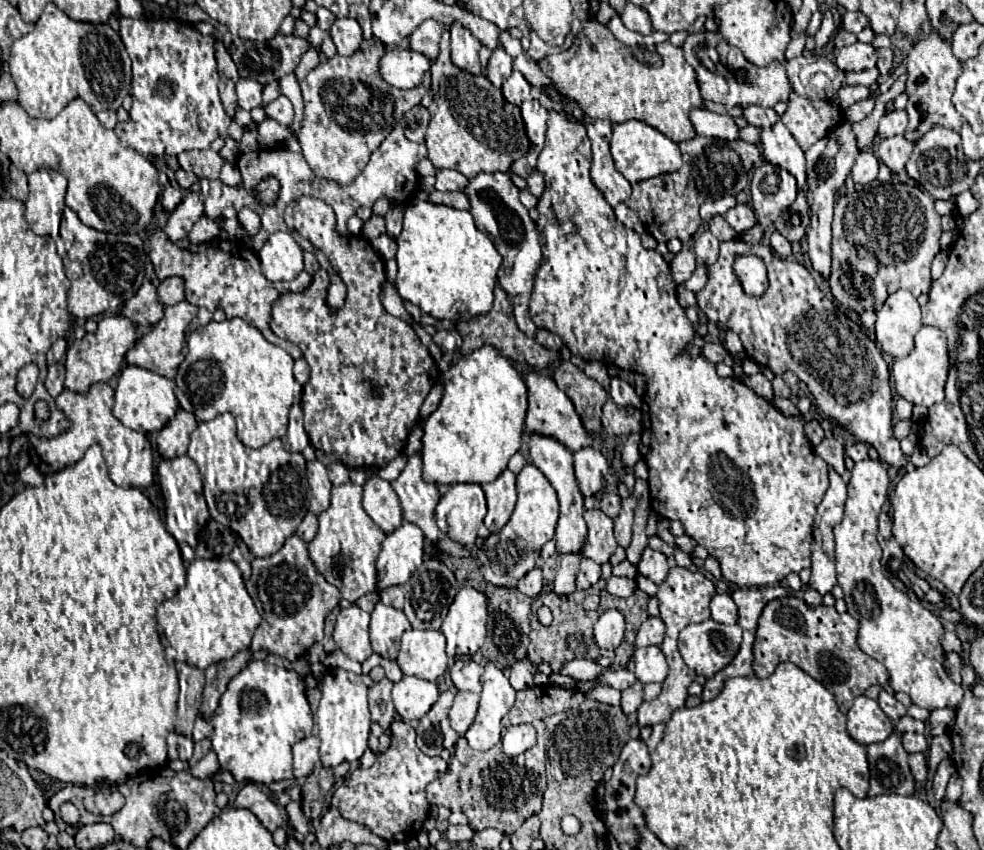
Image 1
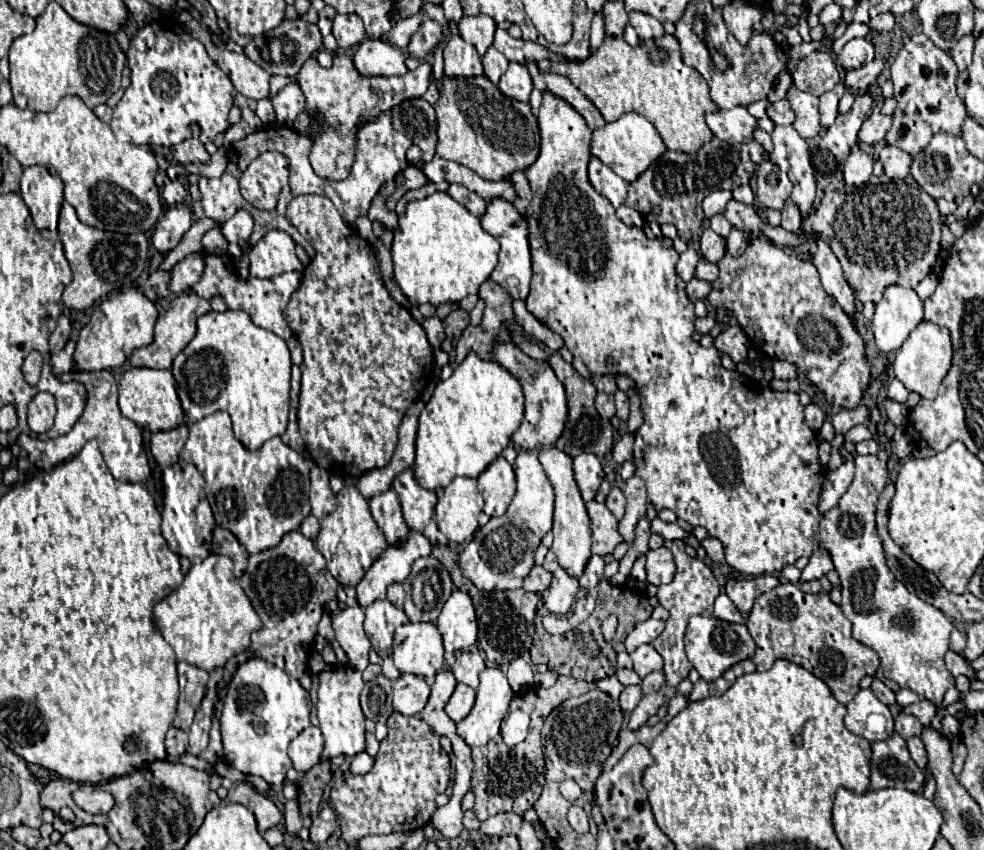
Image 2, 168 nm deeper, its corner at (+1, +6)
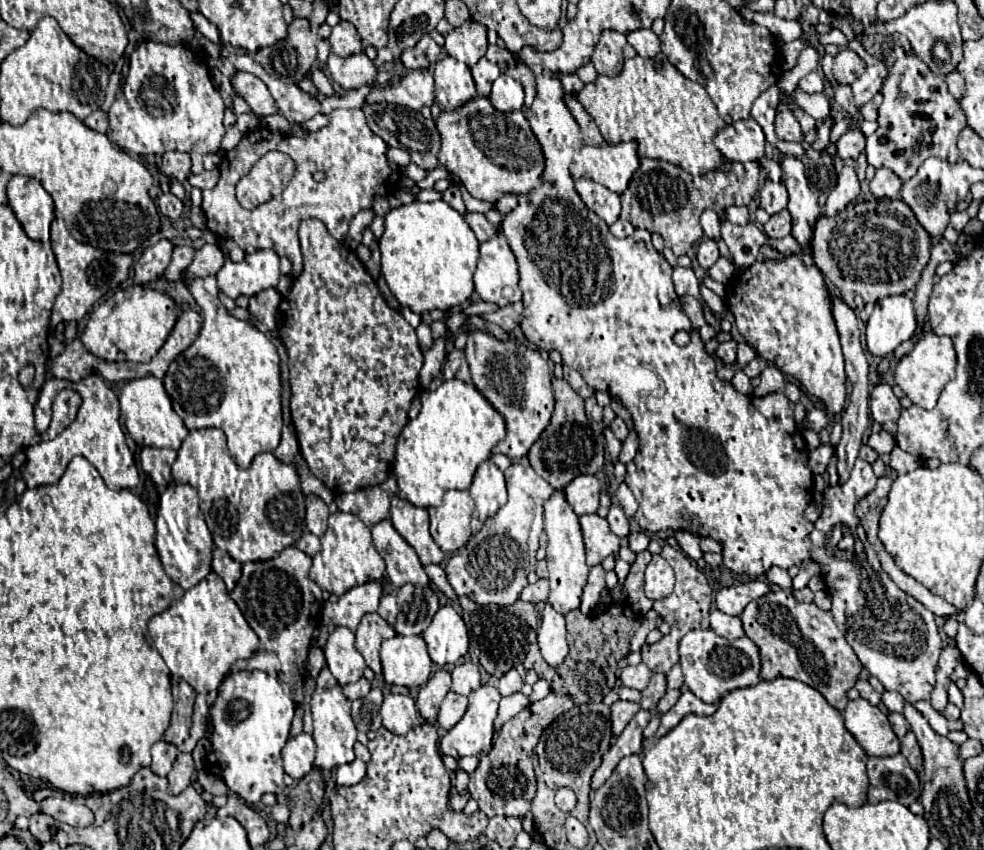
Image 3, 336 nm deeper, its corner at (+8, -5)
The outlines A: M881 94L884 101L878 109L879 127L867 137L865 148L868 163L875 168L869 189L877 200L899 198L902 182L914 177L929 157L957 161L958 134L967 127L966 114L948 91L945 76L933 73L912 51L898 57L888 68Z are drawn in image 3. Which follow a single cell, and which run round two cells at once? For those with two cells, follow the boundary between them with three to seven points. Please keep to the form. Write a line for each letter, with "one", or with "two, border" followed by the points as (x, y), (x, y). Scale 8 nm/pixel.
A: two, border (875, 168), (887, 166), (902, 181)

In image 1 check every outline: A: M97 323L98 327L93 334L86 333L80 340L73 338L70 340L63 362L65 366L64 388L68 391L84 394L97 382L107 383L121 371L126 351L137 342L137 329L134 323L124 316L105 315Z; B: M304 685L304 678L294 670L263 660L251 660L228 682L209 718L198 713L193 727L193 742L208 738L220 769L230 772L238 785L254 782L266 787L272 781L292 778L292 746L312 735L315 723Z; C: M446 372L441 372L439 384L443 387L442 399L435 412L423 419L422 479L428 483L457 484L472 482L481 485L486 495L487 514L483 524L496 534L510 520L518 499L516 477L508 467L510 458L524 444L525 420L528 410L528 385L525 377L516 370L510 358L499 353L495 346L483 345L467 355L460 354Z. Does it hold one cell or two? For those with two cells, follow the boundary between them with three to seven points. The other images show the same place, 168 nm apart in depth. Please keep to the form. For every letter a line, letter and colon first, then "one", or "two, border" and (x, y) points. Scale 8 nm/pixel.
A: one
B: one
C: two, border (507, 469), (504, 469), (492, 481), (481, 485)

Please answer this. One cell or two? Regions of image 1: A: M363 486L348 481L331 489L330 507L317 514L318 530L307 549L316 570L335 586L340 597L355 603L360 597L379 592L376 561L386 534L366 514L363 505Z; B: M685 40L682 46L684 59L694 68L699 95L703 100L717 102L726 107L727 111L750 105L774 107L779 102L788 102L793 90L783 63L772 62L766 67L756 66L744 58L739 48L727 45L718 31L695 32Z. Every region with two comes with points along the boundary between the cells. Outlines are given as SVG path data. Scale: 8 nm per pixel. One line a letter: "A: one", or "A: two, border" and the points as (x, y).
A: one
B: one

